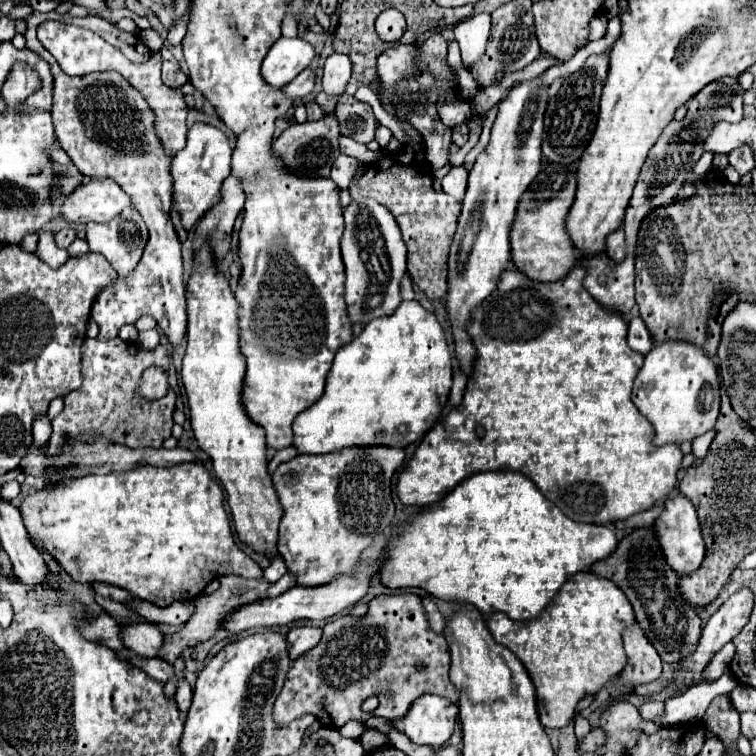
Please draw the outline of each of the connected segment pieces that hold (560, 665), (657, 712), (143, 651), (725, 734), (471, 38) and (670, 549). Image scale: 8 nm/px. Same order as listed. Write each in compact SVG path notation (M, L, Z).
M583 570L567 578L567 582L557 592L557 596L545 606L545 610L537 618L527 622L513 622L505 614L495 612L487 616L485 622L495 642L509 648L529 672L531 682L535 686L535 696L543 704L543 708L539 708L537 702L537 714L541 724L545 728L563 728L571 722L575 714L575 706L583 696L597 694L599 688L609 678L617 676L625 668L627 658L623 650L621 632L627 624L633 624L635 618L629 600L625 598L625 594L621 594L621 590L617 590L617 586L613 586L613 582L605 582L605 578L597 578L589 570Z
M651 700L640 706L638 709L642 719L648 721L656 719L656 717L658 718L662 717L664 708L665 704L663 701Z
M127 622L121 630L123 644L143 658L155 658L161 648L163 634L155 622Z
M721 694L713 698L709 704L705 716L703 716L703 726L713 732L723 744L735 744L739 736L739 712L733 708L731 698L727 694Z
M473 14L467 22L459 22L457 28L453 30L465 66L471 66L475 60L479 60L485 54L489 28L491 28L489 14Z
M677 494L677 496L665 500L663 512L653 522L653 532L657 534L661 552L665 554L665 560L669 562L669 566L677 574L691 574L701 566L701 562L705 558L705 544L701 538L701 526L697 520L697 512L693 510L693 504L683 494Z

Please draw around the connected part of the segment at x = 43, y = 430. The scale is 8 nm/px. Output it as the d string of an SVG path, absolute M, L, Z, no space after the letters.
M39 416L35 422L33 422L33 440L37 446L45 446L47 440L51 436L51 420L47 416Z

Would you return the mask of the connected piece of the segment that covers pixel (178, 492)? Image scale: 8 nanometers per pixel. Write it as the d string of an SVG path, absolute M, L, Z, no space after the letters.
M197 462L177 464L171 468L141 466L129 472L67 480L61 486L57 484L31 492L23 498L19 510L31 544L53 556L75 582L107 582L129 590L133 596L159 608L165 608L175 600L195 600L211 580L227 574L243 578L263 576L261 568L247 558L233 540L229 518L223 508L221 486L211 478L205 466Z

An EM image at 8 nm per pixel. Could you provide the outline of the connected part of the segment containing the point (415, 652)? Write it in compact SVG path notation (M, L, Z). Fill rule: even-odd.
M377 596L369 602L369 612L363 618L357 618L357 624L341 624L341 616L333 622L327 622L323 626L321 642L291 664L285 678L285 686L275 702L275 718L277 724L289 724L291 720L303 714L313 714L321 722L321 726L337 730L345 726L349 720L365 722L371 716L383 716L387 720L403 718L409 712L411 704L423 694L437 694L455 704L459 692L449 680L449 666L451 654L447 640L431 630L419 596ZM369 696L377 696L379 706L375 712L365 714L361 712L361 704Z

